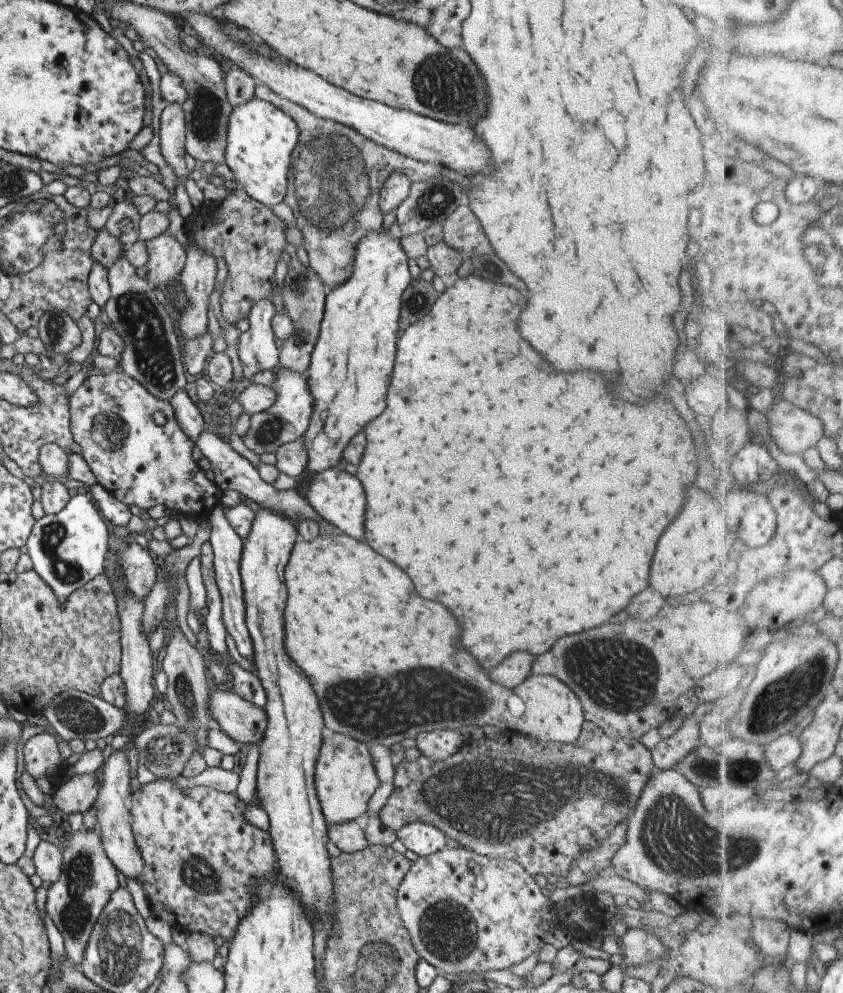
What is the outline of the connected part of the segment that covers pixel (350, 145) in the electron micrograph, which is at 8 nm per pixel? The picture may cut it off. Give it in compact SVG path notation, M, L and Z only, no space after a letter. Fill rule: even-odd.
M255 84L254 98L272 104L287 116L290 116L297 125L298 144L294 148L293 157L290 158L289 185L286 186L284 203L291 208L297 229L301 229L302 246L305 249L305 254L307 254L309 267L313 270L315 276L322 281L325 292L329 292L348 279L352 271L356 244L369 233L382 230L382 214L378 209L378 196L379 189L387 176L391 176L393 173L402 173L411 183L443 178L459 185L462 195L469 188L467 176L463 176L460 172L451 172L441 165L422 163L410 159L367 140L348 126L331 122L331 120L315 118L311 112L307 112L302 106L277 96L265 85Z

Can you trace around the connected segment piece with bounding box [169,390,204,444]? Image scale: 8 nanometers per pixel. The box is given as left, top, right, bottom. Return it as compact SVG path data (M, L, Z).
M181 390L177 391L170 399L169 403L173 409L175 420L179 428L193 441L204 430L203 419L197 410L197 407L187 397L187 394Z

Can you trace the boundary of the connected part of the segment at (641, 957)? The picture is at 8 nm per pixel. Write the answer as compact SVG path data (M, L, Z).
M627 929L621 936L620 952L625 966L646 964L659 958L667 948L657 936L644 933L641 929Z

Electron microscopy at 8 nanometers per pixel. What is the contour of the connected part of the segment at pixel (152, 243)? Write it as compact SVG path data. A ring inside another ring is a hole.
M165 233L145 243L148 254L145 263L145 280L151 288L160 288L164 291L168 284L178 278L186 261L186 252L183 246Z

